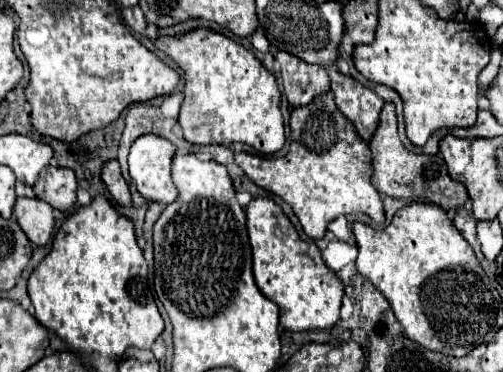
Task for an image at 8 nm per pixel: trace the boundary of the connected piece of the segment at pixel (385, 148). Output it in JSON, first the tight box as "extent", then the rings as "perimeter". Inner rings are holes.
{"extent":[369,102,469,212],"perimeter":[[[387,102],[379,114],[379,126],[375,134],[371,136],[369,150],[371,150],[371,166],[373,166],[371,184],[385,196],[429,202],[429,204],[441,206],[447,212],[463,206],[463,202],[469,198],[465,186],[461,182],[451,180],[441,156],[413,154],[403,146],[403,142],[397,136],[395,106],[391,102]]]}

